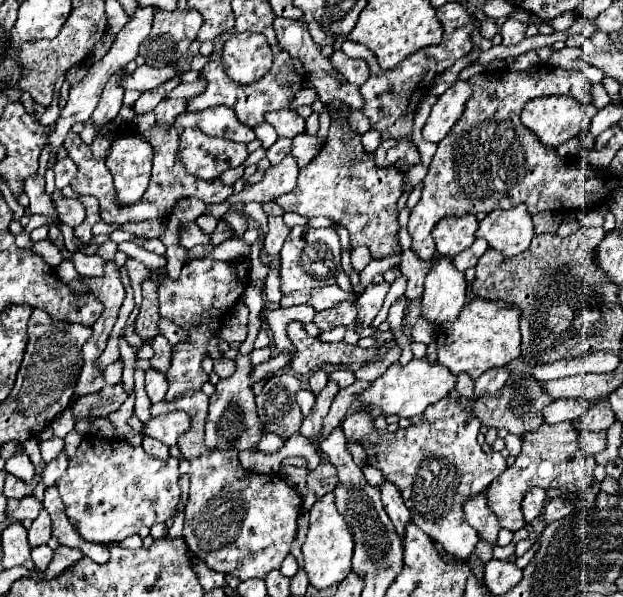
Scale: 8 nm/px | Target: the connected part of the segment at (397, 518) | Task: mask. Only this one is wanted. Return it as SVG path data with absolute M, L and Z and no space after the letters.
M385 480L381 484L381 502L391 518L391 522L395 524L395 530L399 536L403 536L403 530L405 530L405 524L411 520L411 514L409 510L405 508L403 504L403 498L401 498L401 492L397 490L397 486L393 486L393 482Z

